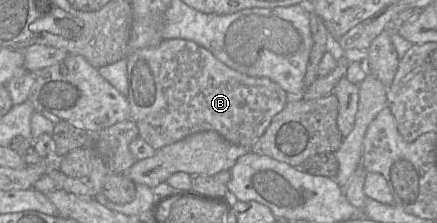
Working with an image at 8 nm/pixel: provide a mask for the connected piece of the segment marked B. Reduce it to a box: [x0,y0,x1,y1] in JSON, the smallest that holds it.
[126,39,289,151]

